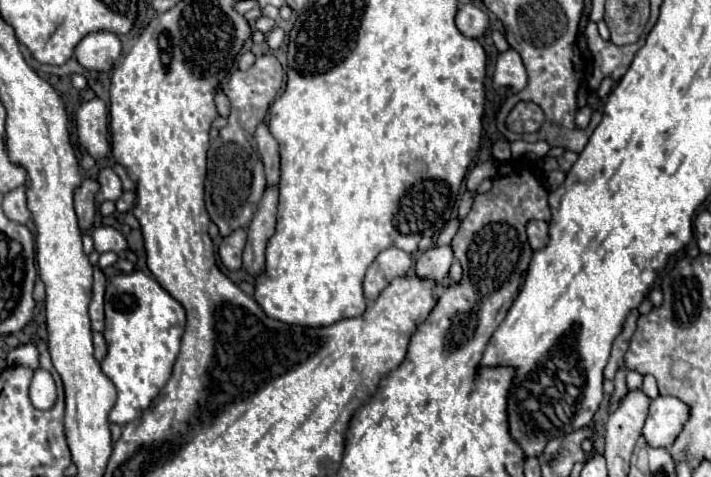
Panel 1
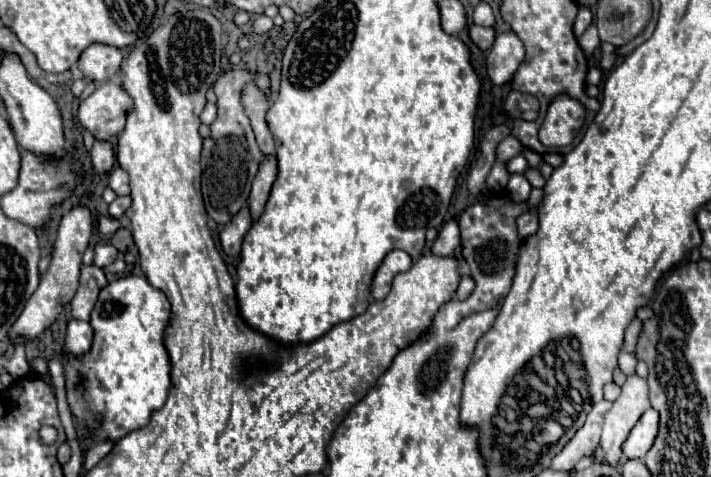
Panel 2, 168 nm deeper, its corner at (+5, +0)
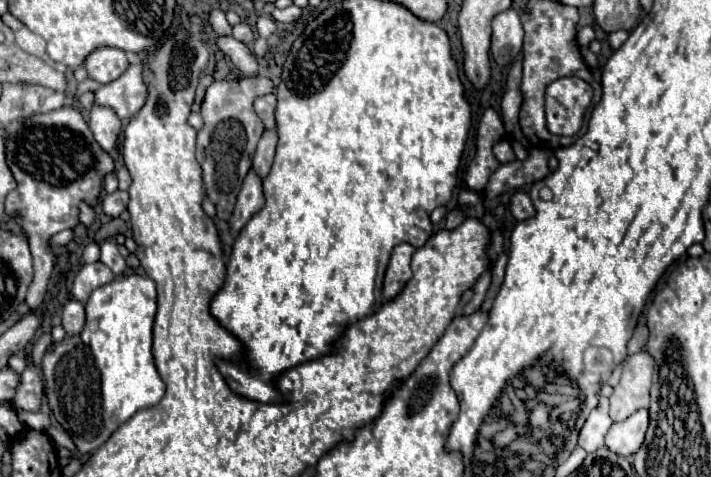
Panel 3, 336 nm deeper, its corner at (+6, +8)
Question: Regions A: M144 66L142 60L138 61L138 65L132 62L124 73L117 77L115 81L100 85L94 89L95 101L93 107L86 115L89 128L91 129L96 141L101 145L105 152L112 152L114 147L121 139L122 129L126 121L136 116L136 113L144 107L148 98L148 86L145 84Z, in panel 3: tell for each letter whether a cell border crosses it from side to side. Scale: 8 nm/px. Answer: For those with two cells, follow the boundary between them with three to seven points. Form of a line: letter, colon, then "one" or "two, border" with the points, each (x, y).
A: two, border (95, 104), (109, 106), (125, 121)

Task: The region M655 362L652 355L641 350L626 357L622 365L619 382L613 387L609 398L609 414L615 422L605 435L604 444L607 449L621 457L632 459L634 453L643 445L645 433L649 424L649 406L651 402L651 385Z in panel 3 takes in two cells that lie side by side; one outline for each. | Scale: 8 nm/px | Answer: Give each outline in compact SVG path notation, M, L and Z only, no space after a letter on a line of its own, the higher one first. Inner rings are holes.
M641 350L626 357L619 382L609 398L609 414L614 422L622 421L641 408L649 408L655 362L652 355Z
M649 408L638 409L628 418L610 426L604 444L613 453L632 459L634 453L643 445L648 424Z

